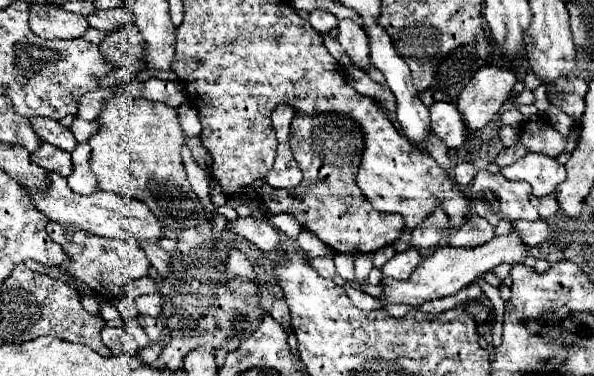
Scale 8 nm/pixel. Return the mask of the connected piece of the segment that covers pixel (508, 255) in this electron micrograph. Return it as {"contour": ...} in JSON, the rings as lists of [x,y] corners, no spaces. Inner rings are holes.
{"contour":[[[516,231],[504,237],[492,237],[488,243],[476,247],[476,249],[454,249],[454,247],[438,247],[432,255],[428,255],[406,281],[396,281],[382,277],[380,287],[382,295],[378,299],[380,307],[386,309],[390,305],[410,305],[410,307],[420,307],[426,301],[442,299],[448,295],[456,295],[462,287],[468,283],[476,281],[480,275],[488,273],[500,263],[522,263],[528,257],[528,247],[520,241]]]}

